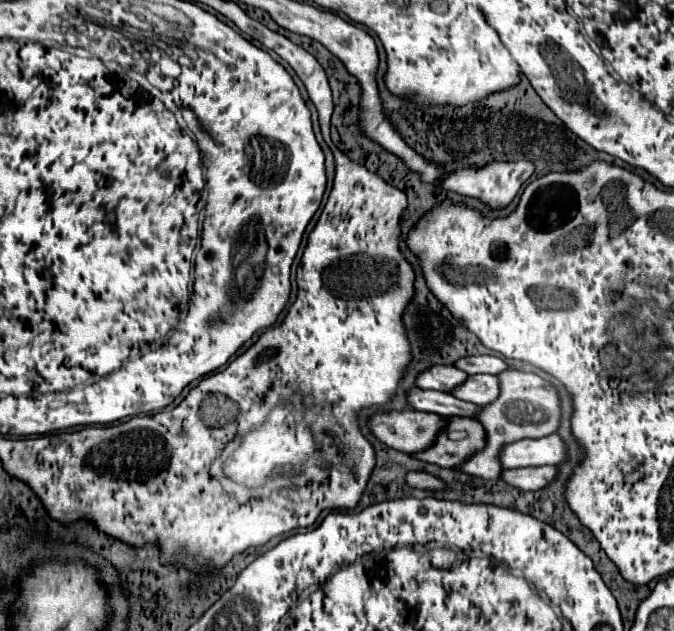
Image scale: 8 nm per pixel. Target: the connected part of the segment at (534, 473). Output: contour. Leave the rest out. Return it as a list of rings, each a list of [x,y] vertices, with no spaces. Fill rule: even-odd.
[[[522,467],[522,469],[506,469],[502,473],[502,479],[518,487],[522,491],[538,491],[544,489],[548,483],[552,483],[558,475],[558,467]]]

